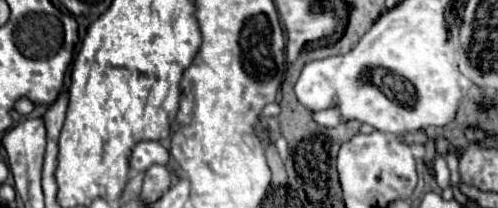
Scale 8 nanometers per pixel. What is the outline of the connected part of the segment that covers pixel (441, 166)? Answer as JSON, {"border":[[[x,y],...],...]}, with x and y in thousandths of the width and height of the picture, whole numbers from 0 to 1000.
{"border":[[[878,755],[869,774],[869,841],[873,841],[873,870],[886,909],[902,899],[902,803],[898,803],[898,774],[890,755]]]}

